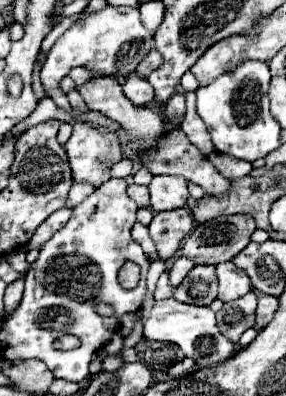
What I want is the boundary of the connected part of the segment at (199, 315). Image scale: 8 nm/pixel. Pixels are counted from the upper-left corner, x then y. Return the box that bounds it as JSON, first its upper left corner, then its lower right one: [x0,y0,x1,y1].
[144,297,236,367]

